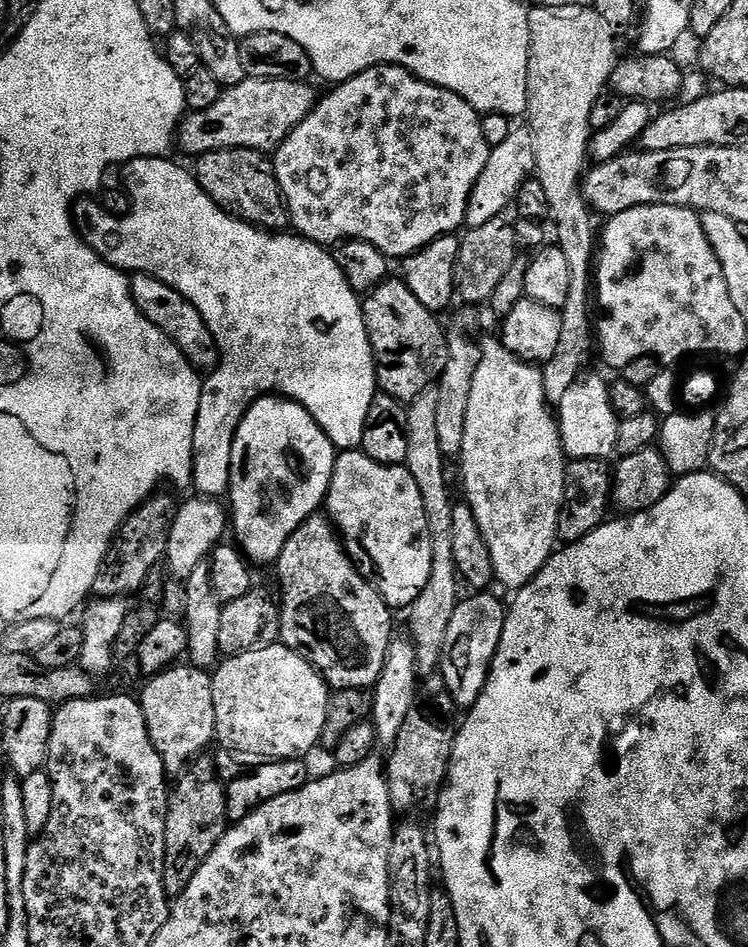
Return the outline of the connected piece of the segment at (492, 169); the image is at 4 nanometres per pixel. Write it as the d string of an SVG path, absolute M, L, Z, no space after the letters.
M524 126L513 127L506 142L502 142L502 146L491 149L488 153L486 170L482 170L482 174L478 174L478 182L474 182L474 190L470 194L470 202L466 206L465 225L468 228L477 228L486 226L486 222L501 219L505 215L504 211L515 205L518 190L530 179L535 170L536 155L531 131Z

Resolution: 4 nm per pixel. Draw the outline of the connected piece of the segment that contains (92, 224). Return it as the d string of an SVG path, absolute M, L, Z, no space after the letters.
M137 156L123 165L123 187L132 199L132 213L118 218L110 215L103 204L92 198L84 198L75 205L74 223L81 238L93 248L107 264L123 270L128 274L143 274L157 276L166 286L178 290L202 314L206 326L214 334L217 346L220 347L220 361L213 372L207 373L200 390L200 409L194 426L194 454L192 455L192 484L199 495L204 498L220 498L228 491L230 482L230 454L234 446L234 438L242 418L250 410L256 400L261 400L265 394L275 394L300 404L312 415L314 422L330 438L330 442L337 450L356 450L362 442L362 430L366 430L366 414L370 414L370 402L378 395L376 382L376 360L372 357L372 343L366 330L362 300L358 293L346 282L342 270L338 266L335 255L325 245L315 244L313 240L305 240L299 234L281 234L270 232L263 228L255 228L244 220L237 220L235 216L223 212L202 190L195 175L184 168L179 168L172 158L162 156Z

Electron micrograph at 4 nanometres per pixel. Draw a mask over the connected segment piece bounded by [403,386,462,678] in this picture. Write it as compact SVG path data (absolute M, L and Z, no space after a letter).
M433 386L422 390L422 394L418 394L418 398L414 398L407 405L406 458L403 463L403 467L408 468L410 474L414 474L414 482L418 482L418 490L422 490L422 506L426 506L426 522L430 526L430 542L432 543L430 582L426 582L426 590L418 594L418 598L407 613L407 616L409 615L407 635L416 648L416 667L419 675L424 678L433 675L440 667L440 655L444 653L446 630L450 626L450 618L454 618L457 604L462 599L461 585L458 583L454 566L454 550L452 550L454 497L448 489L448 476L444 473L446 458L438 442L439 401L440 389Z

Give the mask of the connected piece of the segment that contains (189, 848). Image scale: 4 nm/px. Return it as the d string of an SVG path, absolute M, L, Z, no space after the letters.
M201 754L180 773L170 788L164 855L164 889L169 898L180 896L182 890L190 886L194 874L198 874L198 866L210 858L214 846L218 846L222 834L229 827L225 781L220 781L216 764L208 754Z

